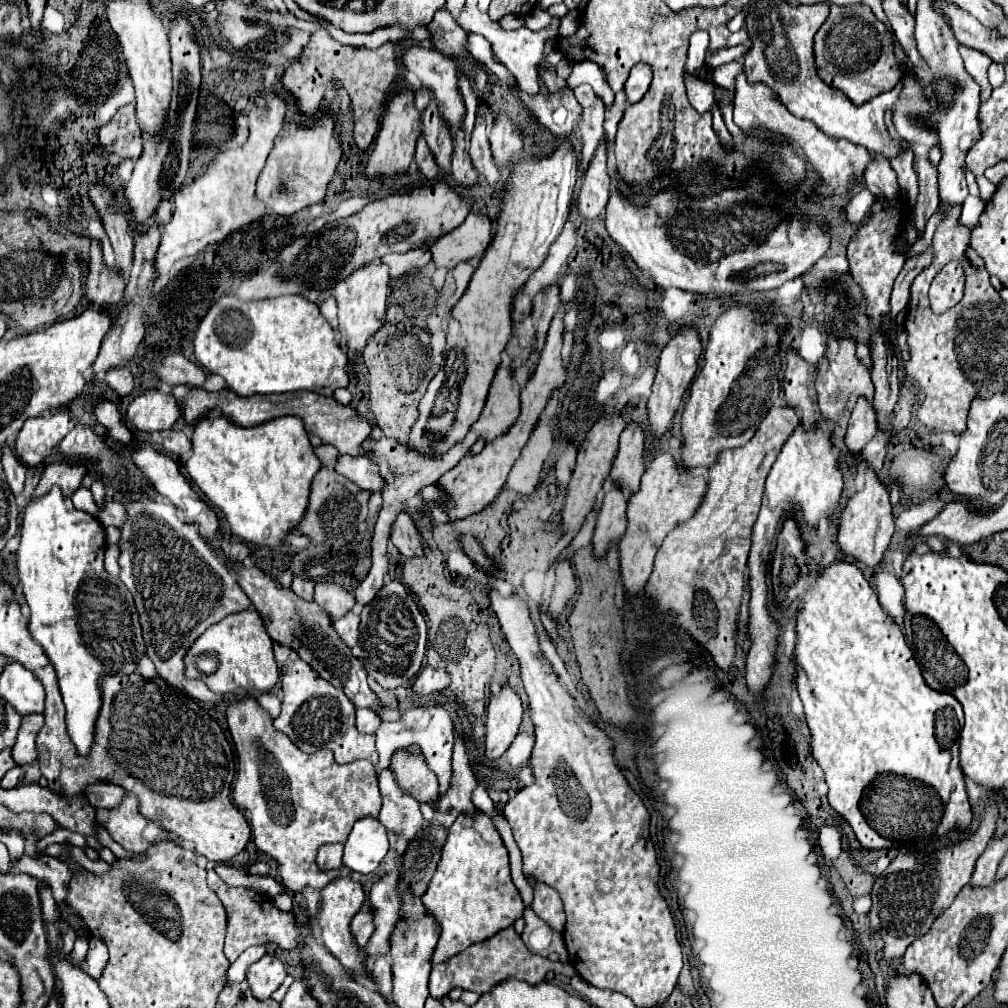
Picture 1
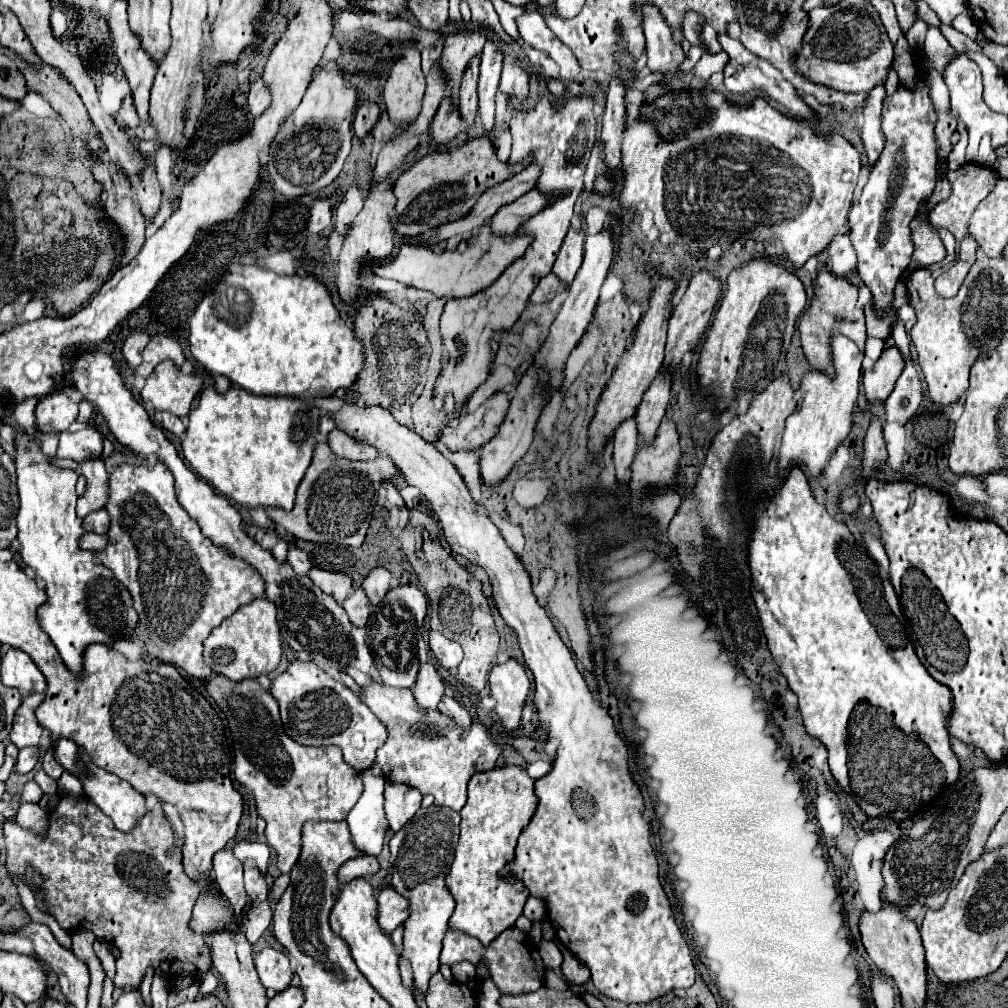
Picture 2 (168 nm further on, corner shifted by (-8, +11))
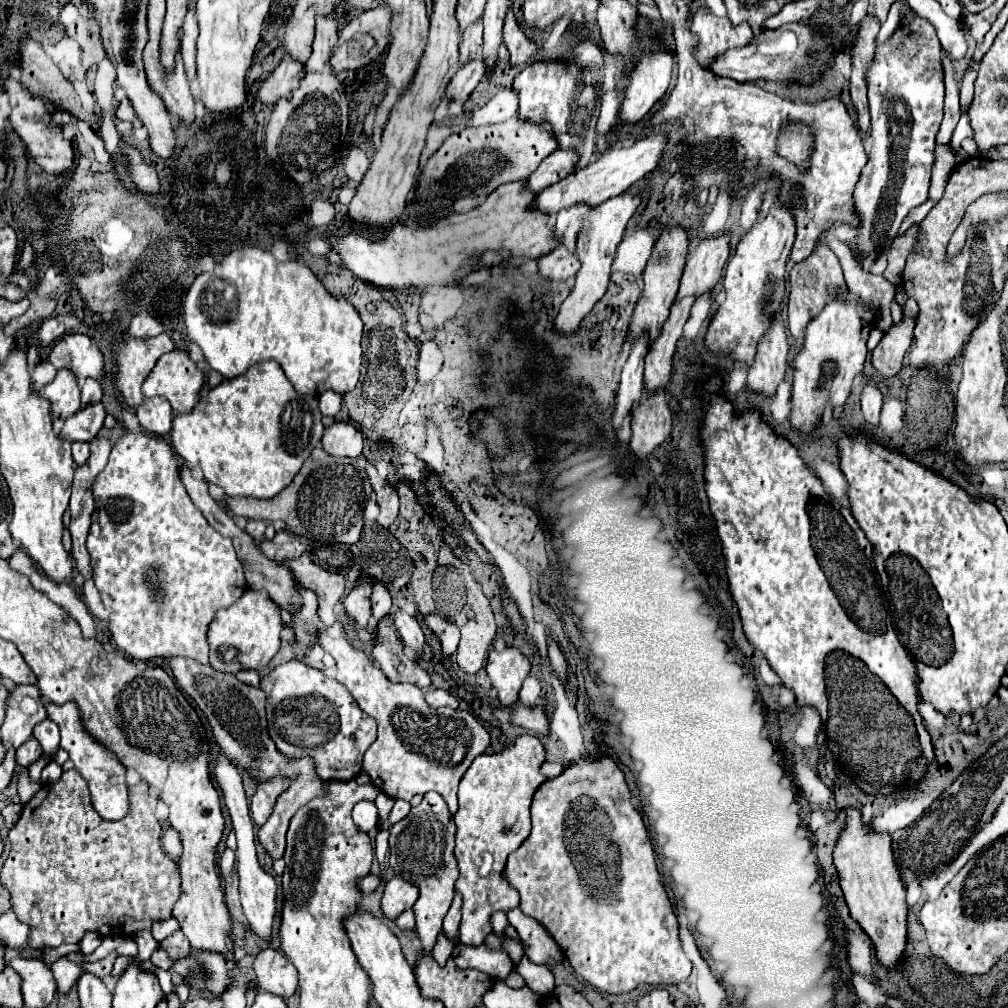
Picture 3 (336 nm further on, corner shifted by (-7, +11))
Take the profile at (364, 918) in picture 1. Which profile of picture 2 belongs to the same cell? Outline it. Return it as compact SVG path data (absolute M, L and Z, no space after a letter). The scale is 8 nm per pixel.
M383 888L377 896L377 924L385 934L391 934L407 920L407 900L393 888Z

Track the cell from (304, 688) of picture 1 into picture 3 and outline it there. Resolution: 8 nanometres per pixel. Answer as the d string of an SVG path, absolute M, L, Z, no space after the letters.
M290 660L286 664L276 666L260 680L260 688L266 692L266 720L268 720L268 734L274 740L276 748L288 758L314 758L316 774L322 780L354 780L362 770L362 756L370 748L376 736L374 718L366 716L356 704L344 684L326 676L322 670L306 666L302 660Z

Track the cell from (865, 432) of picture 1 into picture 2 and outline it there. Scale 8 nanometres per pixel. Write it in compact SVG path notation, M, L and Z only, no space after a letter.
M895 346L883 350L875 366L863 374L863 386L869 404L887 400L887 396L893 392L895 380L899 378L903 366L905 366L903 356Z

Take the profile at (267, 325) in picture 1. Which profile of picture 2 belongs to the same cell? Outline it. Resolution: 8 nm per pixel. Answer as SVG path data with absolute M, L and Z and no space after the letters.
M245 266L239 284L231 284L231 286L217 286L211 292L205 294L205 298L201 300L201 304L195 308L191 320L189 320L189 344L191 344L191 354L195 356L195 360L199 360L211 374L221 374L227 376L233 384L253 392L253 394L281 394L281 396L299 396L303 392L309 392L311 396L331 396L337 388L349 388L355 380L357 374L361 372L363 366L363 346L357 340L355 332L345 326L339 324L339 312L335 310L329 292L325 290L325 286L315 278L315 276L279 276L273 274L261 266Z

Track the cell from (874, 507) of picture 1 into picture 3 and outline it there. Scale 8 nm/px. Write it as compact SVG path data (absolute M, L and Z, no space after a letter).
M868 384L864 386L862 390L862 396L860 396L860 404L862 404L862 412L864 412L864 418L868 424L872 426L878 426L880 422L880 408L882 408L882 394L876 386Z

